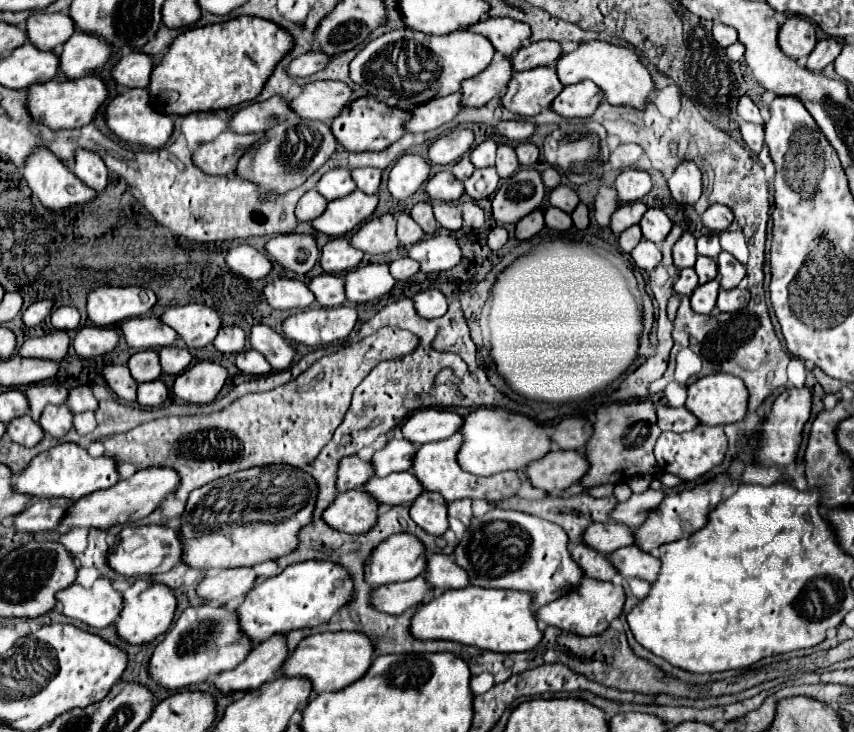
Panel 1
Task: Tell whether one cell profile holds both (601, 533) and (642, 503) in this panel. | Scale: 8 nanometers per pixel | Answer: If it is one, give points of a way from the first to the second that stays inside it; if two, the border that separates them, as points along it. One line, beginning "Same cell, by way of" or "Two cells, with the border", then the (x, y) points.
Two cells, with the border (609, 519), (612, 519), (614, 522), (620, 524), (624, 524), (624, 526), (628, 526), (628, 528), (632, 529)

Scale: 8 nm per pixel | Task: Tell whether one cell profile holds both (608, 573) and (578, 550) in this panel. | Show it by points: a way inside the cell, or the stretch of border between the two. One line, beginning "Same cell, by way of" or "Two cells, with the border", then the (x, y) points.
Same cell, by way of (597, 564), (586, 552)

